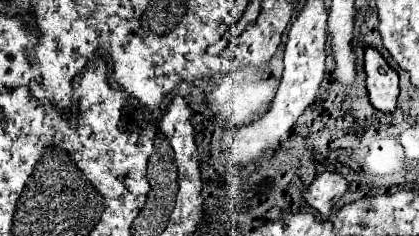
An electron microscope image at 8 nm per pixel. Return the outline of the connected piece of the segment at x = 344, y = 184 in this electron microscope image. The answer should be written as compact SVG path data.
M322 173L304 193L304 199L310 207L322 213L322 219L328 219L332 207L340 201L340 197L346 191L348 191L348 181L340 173Z

